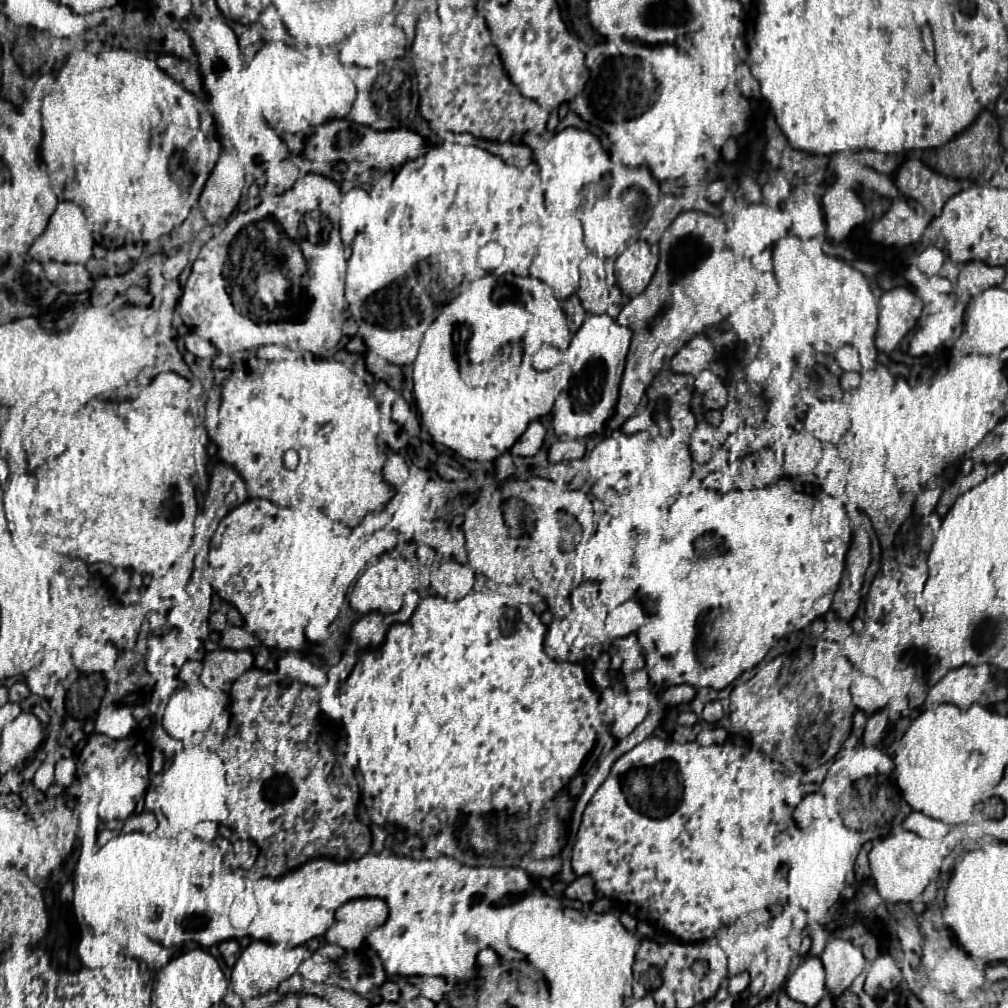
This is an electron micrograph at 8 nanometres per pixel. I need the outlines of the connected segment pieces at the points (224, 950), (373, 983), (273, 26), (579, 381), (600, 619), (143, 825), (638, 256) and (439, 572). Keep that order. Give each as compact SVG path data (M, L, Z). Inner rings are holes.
M239 940L221 942L219 948L221 948L221 954L223 954L223 958L225 958L225 962L227 962L229 966L233 966L233 964L237 962L237 958L239 958L239 954L241 954L241 950L243 950L241 944L239 944Z
M327 944L327 946L319 948L317 952L313 952L313 956L303 966L299 966L299 974L303 978L307 978L309 982L313 982L313 984L339 986L339 988L345 988L345 990L351 990L351 992L357 992L357 994L363 994L365 996L365 994L369 994L373 990L379 990L377 974L375 974L375 970L379 968L379 960L377 958L379 956L371 950L371 960L369 962L363 962L355 954L341 952L341 948Z
M275 8L263 10L259 22L263 24L263 28L267 30L267 36L269 36L273 42L281 42L281 38L283 38L281 34L287 32L287 28L285 28L285 24L283 24L283 20L281 20L281 16L277 14Z
M591 314L581 328L573 332L563 360L571 364L571 382L559 392L553 412L551 428L557 436L589 438L605 430L615 410L615 396L619 394L619 376L631 346L631 328L619 326L609 314Z
M583 582L579 588L575 588L575 594L571 594L571 612L565 618L555 618L555 624L561 626L565 634L571 634L571 646L585 648L607 640L607 632L603 630L607 618L605 606L601 606L603 610L599 610L597 596L597 582Z
M151 812L135 814L133 818L127 818L123 822L123 832L155 832L155 830L157 830L157 820Z
M637 240L627 246L627 250L617 258L615 270L619 276L619 286L627 296L641 294L657 270L657 256L653 248Z
M445 560L433 574L431 586L447 600L459 600L471 592L475 584L475 574L469 566L457 560Z

